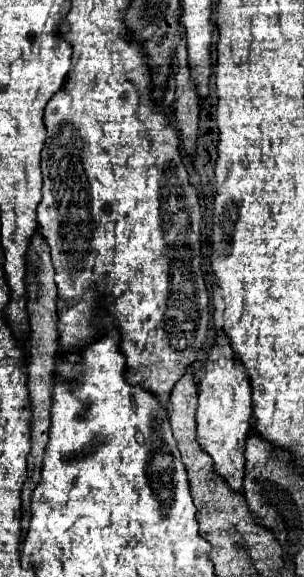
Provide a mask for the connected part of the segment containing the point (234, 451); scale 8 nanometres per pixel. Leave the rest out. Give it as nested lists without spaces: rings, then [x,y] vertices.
[[[226,334],[208,352],[206,376],[200,380],[198,394],[198,442],[200,446],[214,458],[214,470],[232,486],[232,490],[240,490],[244,476],[244,442],[250,430],[252,420],[252,388],[244,366],[234,356],[230,340]]]

